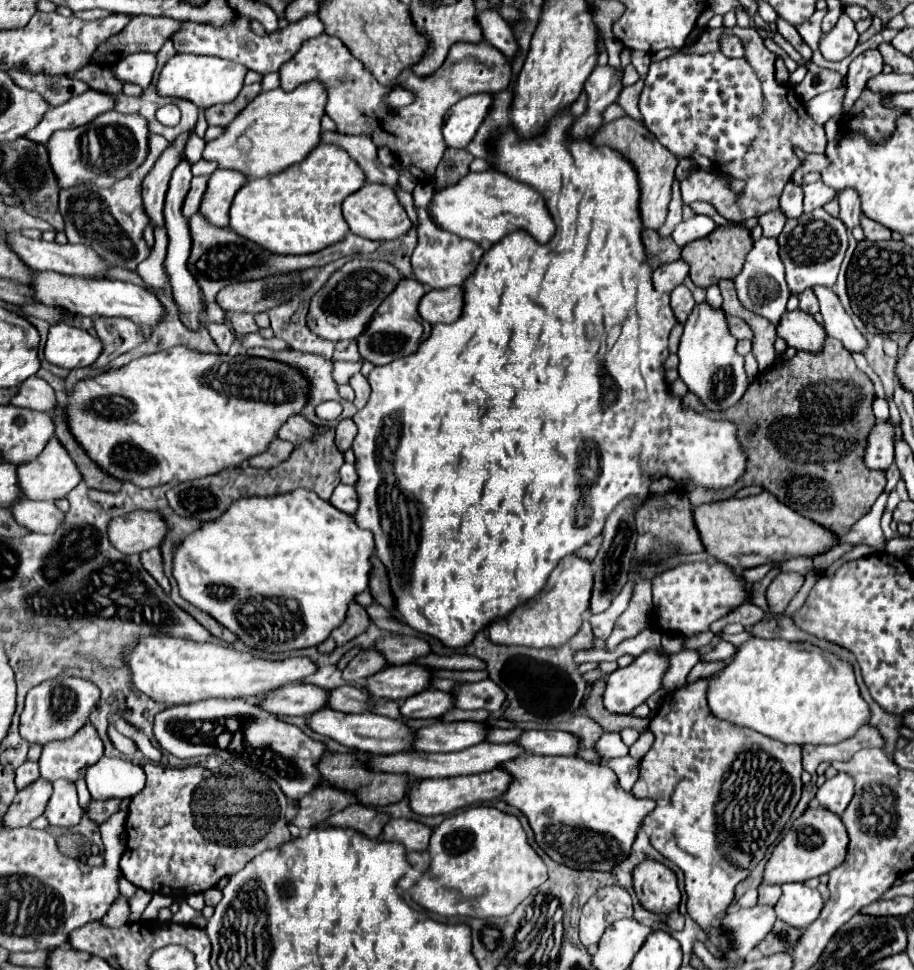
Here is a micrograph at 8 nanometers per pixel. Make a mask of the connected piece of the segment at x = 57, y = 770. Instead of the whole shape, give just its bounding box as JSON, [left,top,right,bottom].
[40,724,102,784]

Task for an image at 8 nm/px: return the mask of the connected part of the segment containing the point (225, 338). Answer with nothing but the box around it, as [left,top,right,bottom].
[206,322,234,354]

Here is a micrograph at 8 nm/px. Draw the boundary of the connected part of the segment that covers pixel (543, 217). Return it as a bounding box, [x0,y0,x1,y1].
[430,170,556,244]

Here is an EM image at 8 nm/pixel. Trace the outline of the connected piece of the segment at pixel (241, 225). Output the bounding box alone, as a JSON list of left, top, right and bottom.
[230,142,366,254]

